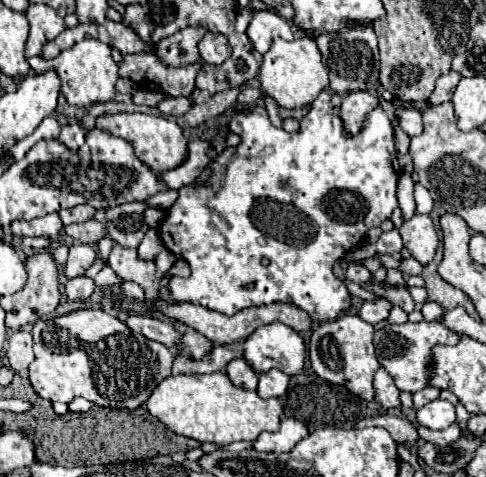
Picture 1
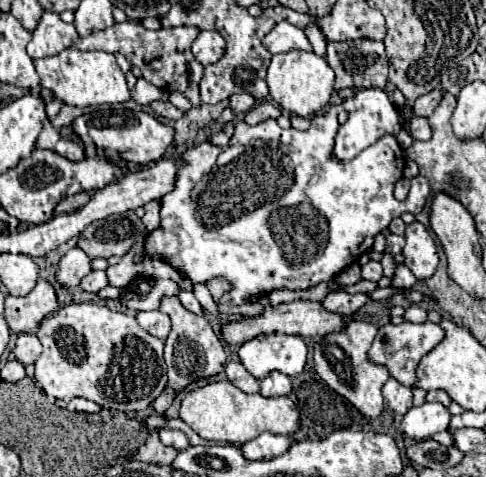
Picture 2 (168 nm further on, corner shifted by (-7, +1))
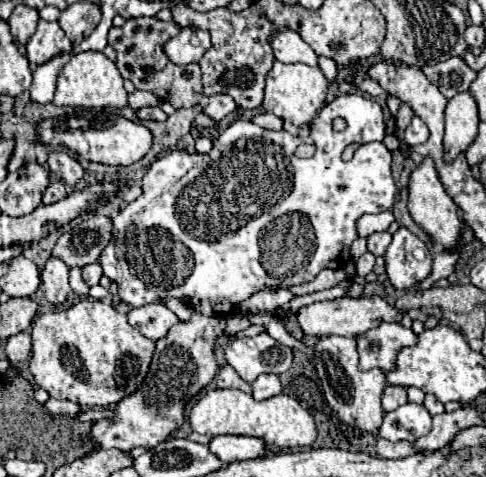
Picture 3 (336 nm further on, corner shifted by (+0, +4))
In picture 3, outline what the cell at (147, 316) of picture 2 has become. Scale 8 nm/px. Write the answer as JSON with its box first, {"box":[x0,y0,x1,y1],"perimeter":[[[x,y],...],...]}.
{"box":[129,304,179,340],"perimeter":[[[145,304],[129,310],[129,324],[151,340],[163,338],[179,318],[163,304]]]}

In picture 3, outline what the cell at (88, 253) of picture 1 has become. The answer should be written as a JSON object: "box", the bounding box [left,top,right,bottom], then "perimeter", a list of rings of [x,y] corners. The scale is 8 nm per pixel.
{"box":[41,258,71,304],"perimeter":[[[49,258],[43,272],[41,272],[41,286],[43,286],[45,298],[51,304],[63,304],[67,294],[71,292],[71,288],[69,288],[69,268],[61,260]]]}

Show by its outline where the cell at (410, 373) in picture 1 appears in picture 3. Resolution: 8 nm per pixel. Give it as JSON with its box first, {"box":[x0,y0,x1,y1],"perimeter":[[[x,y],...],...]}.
{"box":[357,322,417,372],"perimeter":[[[383,322],[379,328],[373,328],[357,336],[357,352],[361,360],[361,370],[381,368],[389,372],[395,368],[395,356],[405,346],[415,346],[417,336],[411,328],[405,328],[397,322]]]}

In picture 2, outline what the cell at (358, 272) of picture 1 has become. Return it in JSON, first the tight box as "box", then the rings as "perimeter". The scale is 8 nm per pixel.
{"box":[362,261,382,281],"perimeter":[[[368,261],[368,263],[362,267],[362,279],[380,281],[380,279],[382,279],[382,265],[376,263],[376,261]]]}

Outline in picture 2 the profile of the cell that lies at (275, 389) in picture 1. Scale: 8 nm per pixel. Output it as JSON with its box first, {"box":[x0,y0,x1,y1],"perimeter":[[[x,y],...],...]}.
{"box":[260,371,292,397],"perimeter":[[[272,371],[268,377],[262,379],[262,389],[260,393],[264,397],[280,397],[280,395],[290,395],[292,391],[292,381],[288,375],[280,371]]]}

